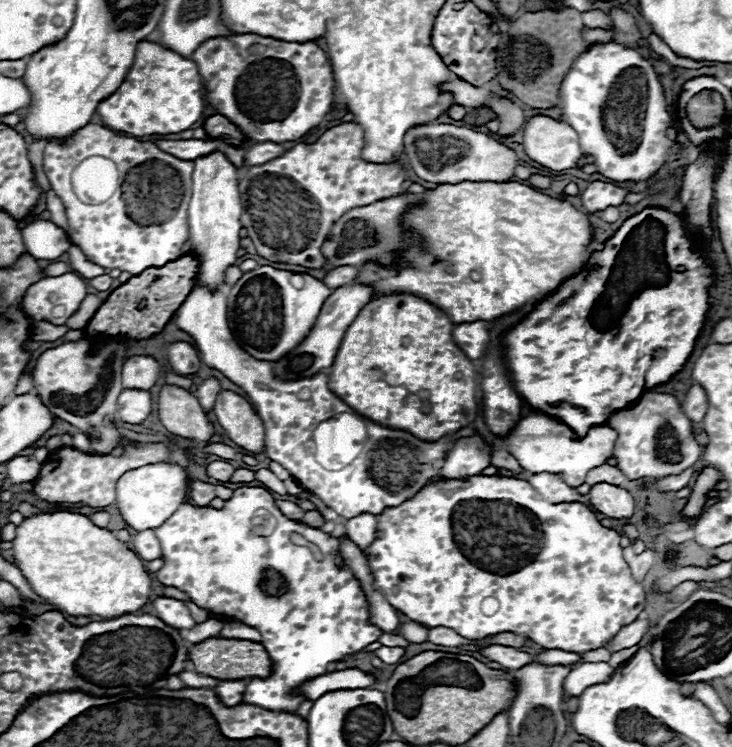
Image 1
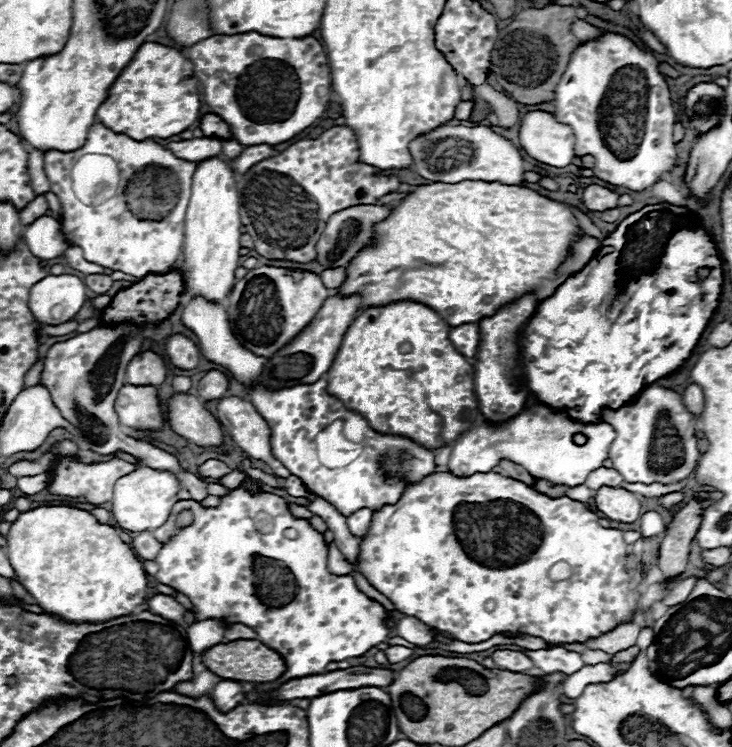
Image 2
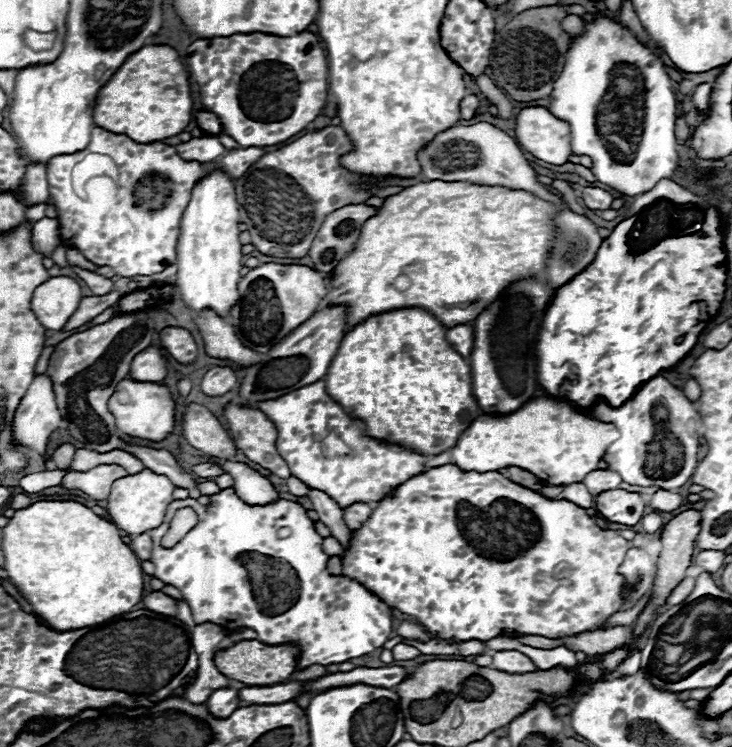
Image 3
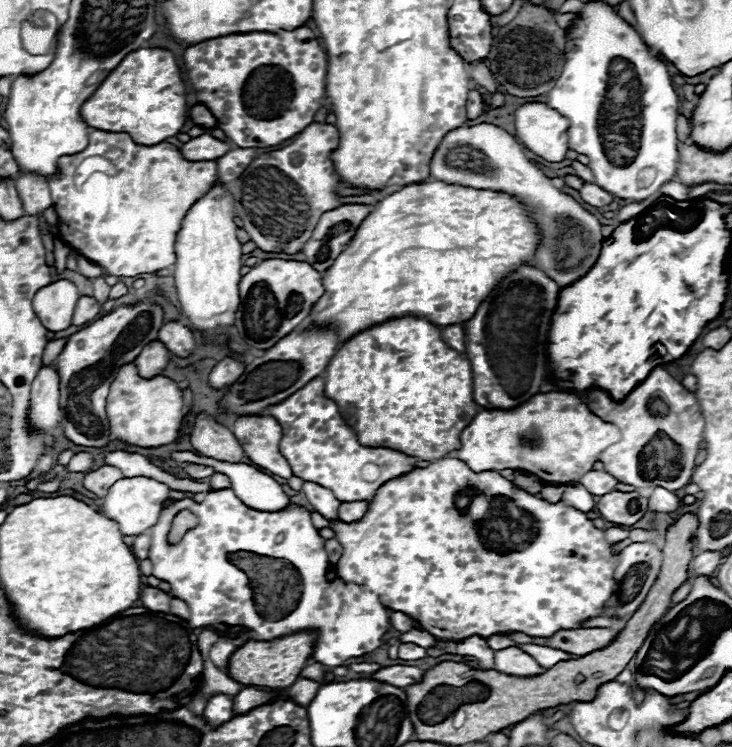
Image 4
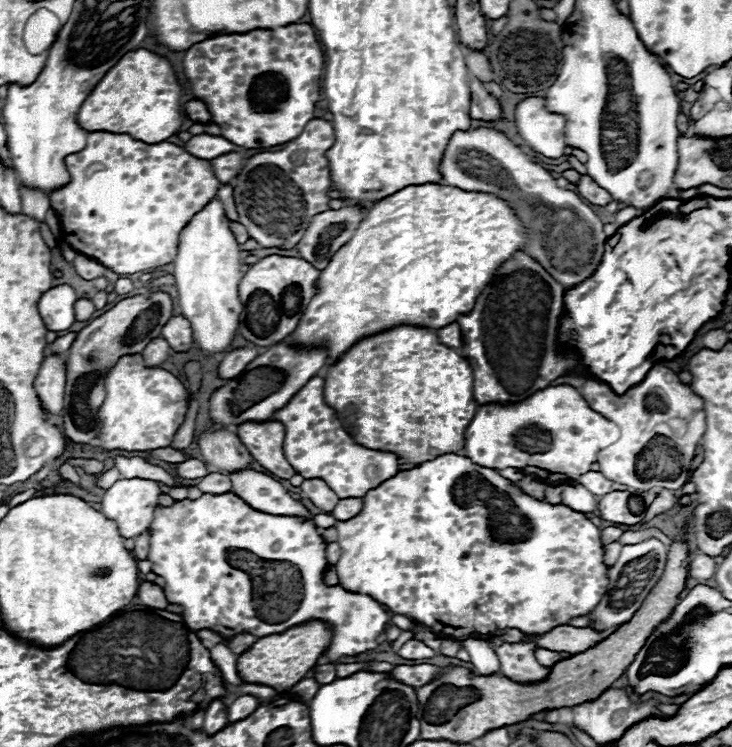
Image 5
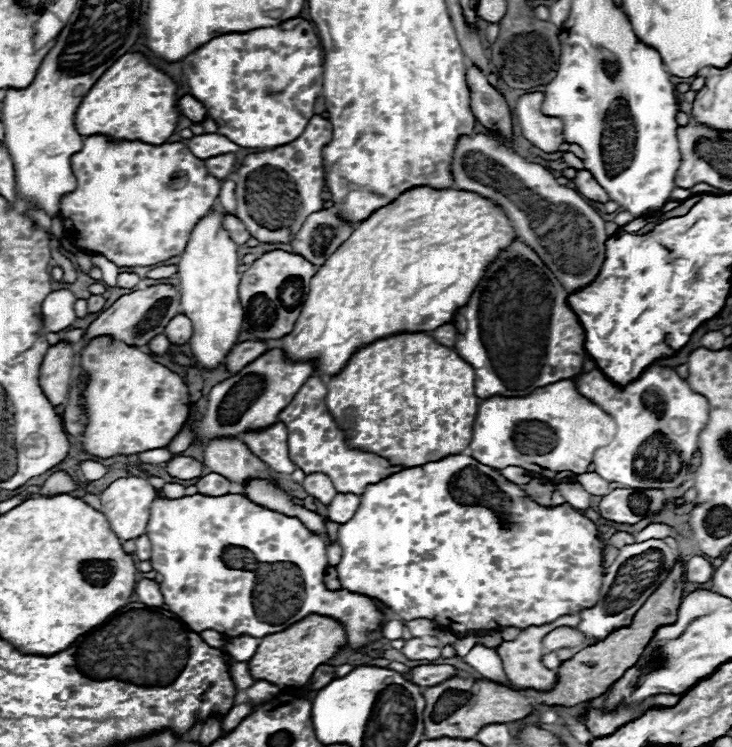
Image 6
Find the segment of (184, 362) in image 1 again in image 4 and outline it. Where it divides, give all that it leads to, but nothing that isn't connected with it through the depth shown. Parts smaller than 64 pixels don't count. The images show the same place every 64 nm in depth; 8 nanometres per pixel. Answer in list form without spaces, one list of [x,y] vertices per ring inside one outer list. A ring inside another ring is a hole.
[[[166,322],[162,328],[160,328],[160,334],[158,338],[166,344],[166,348],[170,352],[174,352],[176,356],[184,358],[188,354],[192,354],[194,350],[194,334],[188,326],[184,326],[182,322]]]

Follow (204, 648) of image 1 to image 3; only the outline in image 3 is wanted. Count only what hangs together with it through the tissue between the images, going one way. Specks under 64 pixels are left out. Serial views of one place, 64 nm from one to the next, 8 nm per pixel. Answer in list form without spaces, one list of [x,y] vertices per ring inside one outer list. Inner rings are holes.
[[[242,640],[236,646],[226,648],[214,656],[216,668],[230,680],[244,682],[246,686],[274,686],[288,682],[296,670],[296,658],[300,656],[300,648],[296,644],[262,644],[258,640]]]

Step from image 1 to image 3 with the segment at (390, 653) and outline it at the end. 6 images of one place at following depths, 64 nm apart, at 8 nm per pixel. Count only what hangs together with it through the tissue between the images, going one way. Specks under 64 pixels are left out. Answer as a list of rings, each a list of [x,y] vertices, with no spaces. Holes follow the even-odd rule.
[[[396,644],[392,648],[392,652],[394,652],[394,660],[412,660],[412,658],[420,656],[420,650],[414,646],[408,646],[408,644]]]

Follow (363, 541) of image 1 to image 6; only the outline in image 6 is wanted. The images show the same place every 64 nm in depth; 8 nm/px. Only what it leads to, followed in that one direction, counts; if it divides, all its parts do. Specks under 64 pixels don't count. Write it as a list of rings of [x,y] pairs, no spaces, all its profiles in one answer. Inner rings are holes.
[[[336,494],[334,500],[328,504],[328,520],[332,522],[348,522],[356,510],[358,510],[358,504],[360,504],[360,498],[356,494]]]

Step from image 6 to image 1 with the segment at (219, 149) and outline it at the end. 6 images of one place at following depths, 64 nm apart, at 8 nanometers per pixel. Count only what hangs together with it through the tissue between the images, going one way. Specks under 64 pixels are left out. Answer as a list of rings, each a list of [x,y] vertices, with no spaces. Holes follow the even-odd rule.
[[[156,140],[156,146],[180,160],[196,160],[220,148],[220,140]]]

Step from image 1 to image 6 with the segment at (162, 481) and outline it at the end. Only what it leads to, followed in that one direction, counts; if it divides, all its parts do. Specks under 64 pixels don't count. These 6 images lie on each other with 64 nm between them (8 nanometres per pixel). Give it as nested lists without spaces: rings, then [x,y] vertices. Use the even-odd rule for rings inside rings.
[[[118,478],[100,494],[100,512],[120,540],[134,540],[144,534],[150,520],[150,504],[156,496],[158,490],[144,478]]]

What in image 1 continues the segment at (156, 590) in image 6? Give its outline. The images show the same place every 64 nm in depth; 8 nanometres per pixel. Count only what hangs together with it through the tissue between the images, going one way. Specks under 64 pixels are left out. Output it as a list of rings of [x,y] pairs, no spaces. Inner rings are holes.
[[[158,596],[154,602],[154,614],[158,618],[162,618],[168,626],[178,626],[178,628],[192,628],[196,622],[192,620],[188,608],[184,606],[182,600],[174,600],[174,598],[164,598]]]

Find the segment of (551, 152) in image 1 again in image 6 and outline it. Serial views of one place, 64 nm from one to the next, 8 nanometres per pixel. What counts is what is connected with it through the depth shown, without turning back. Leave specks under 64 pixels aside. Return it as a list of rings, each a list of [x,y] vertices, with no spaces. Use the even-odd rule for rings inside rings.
[[[530,92],[516,100],[514,116],[526,140],[544,152],[558,152],[562,138],[562,120],[542,112],[544,92]]]

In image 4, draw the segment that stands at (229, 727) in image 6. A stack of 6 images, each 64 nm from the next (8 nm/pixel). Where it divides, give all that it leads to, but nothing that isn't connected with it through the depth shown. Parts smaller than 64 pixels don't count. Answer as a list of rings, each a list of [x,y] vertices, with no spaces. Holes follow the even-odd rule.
[[[246,688],[246,690],[242,690],[240,694],[234,696],[234,710],[232,712],[234,712],[234,716],[246,714],[252,708],[270,702],[270,698],[276,696],[276,694],[280,694],[280,692],[274,692],[274,690],[272,692],[264,692],[264,690],[256,690],[256,688]]]

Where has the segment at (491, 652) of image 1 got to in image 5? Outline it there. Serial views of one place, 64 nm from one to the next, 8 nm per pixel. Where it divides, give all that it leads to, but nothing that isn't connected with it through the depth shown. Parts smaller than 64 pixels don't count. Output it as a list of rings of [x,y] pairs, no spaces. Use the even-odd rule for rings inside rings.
[[[532,634],[532,640],[522,640],[514,644],[504,642],[502,646],[494,648],[500,660],[500,672],[506,678],[520,684],[542,682],[548,678],[550,668],[542,666],[534,656],[534,650],[538,648],[538,638],[540,636]]]

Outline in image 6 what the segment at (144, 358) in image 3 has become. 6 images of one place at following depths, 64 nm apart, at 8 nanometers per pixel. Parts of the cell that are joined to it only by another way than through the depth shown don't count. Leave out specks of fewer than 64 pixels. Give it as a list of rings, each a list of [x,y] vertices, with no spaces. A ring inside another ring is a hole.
[[[158,334],[158,336],[154,336],[154,338],[150,340],[148,348],[150,348],[152,352],[156,352],[156,354],[166,354],[166,352],[170,350],[170,340],[168,340],[164,334]]]

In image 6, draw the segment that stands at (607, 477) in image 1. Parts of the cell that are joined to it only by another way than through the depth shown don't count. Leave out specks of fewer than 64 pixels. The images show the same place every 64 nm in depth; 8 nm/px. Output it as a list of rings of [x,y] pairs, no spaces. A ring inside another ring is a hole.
[[[586,472],[586,474],[578,474],[578,478],[574,478],[578,484],[584,486],[584,490],[592,496],[604,496],[610,492],[608,482],[604,478],[598,478],[598,474],[594,472]]]

